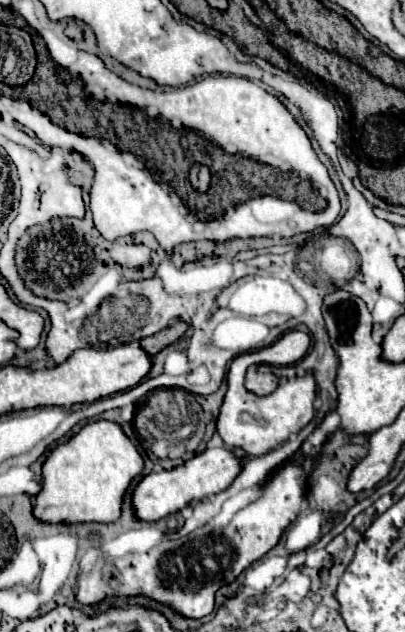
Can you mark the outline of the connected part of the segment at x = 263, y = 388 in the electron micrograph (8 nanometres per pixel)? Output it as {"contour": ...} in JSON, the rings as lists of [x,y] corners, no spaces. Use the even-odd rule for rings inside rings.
{"contour":[[[256,366],[248,368],[246,372],[246,388],[250,392],[254,392],[256,396],[266,396],[266,394],[272,394],[278,386],[278,378],[274,374],[260,374],[256,370]]]}

